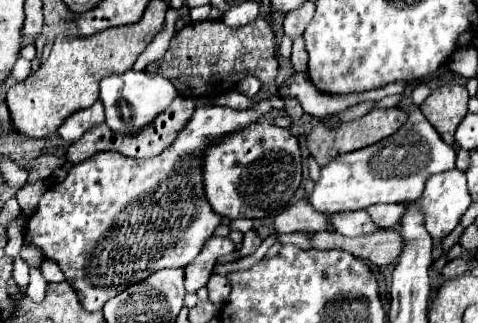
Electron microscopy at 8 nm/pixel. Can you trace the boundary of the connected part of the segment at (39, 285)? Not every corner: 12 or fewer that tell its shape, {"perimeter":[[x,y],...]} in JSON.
{"perimeter":[[31,269],[29,299],[43,301],[47,283],[39,269]]}

